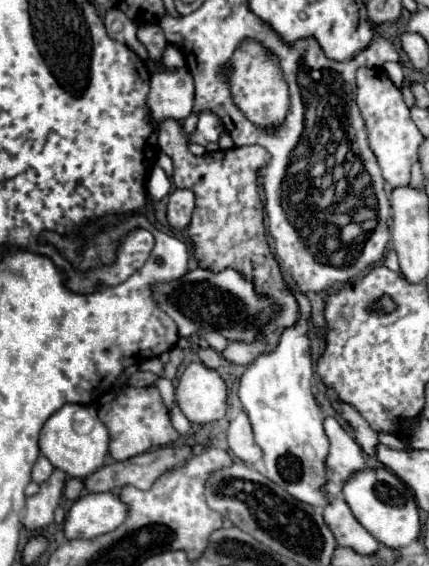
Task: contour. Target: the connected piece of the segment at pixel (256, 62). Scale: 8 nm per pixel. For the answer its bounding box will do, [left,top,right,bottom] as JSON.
[227,39,291,131]

